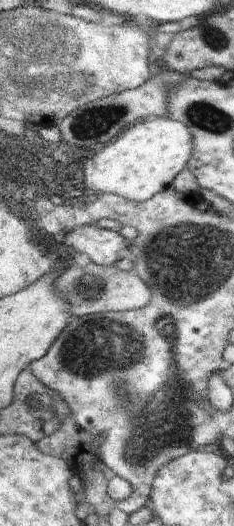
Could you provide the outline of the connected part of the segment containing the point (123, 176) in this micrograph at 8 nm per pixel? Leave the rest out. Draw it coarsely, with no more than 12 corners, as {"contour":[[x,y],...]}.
{"contour":[[149,116],[82,163],[82,184],[142,203],[187,168],[182,122]]}

